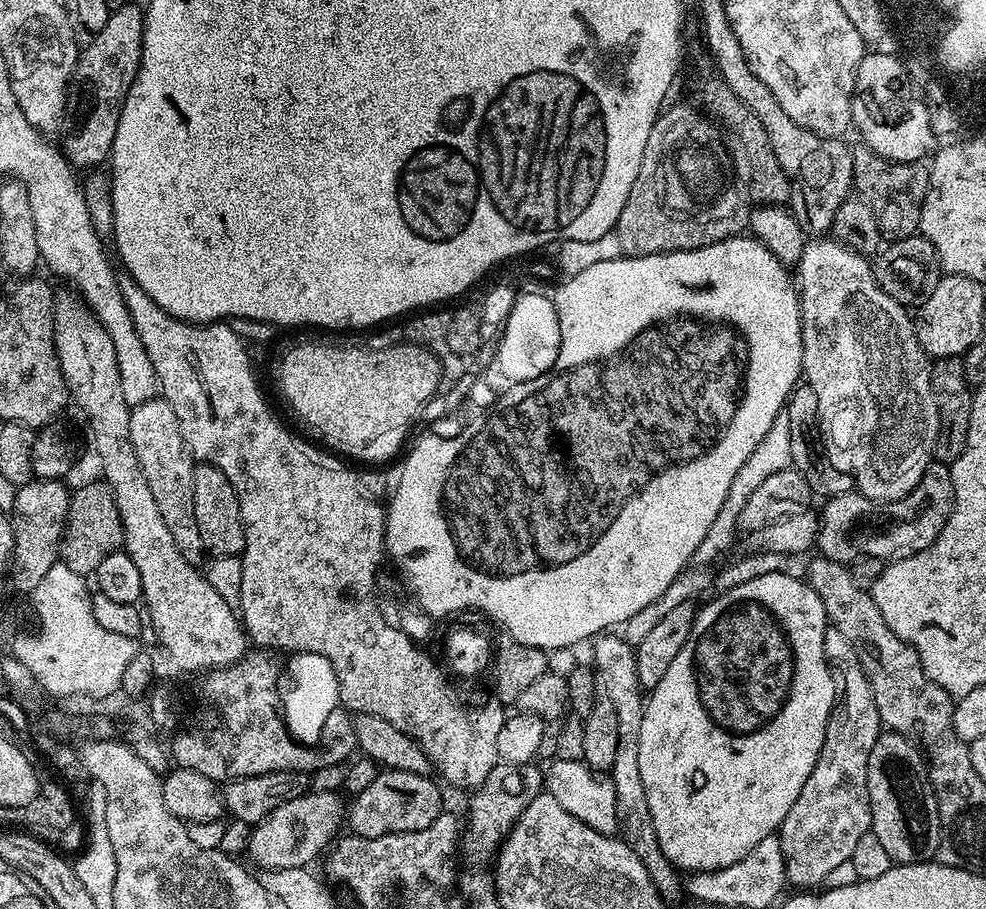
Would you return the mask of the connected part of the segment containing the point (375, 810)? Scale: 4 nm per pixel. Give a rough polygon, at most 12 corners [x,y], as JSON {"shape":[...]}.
{"shape":[[381,771],[351,801],[347,827],[366,838],[426,830],[441,785]]}

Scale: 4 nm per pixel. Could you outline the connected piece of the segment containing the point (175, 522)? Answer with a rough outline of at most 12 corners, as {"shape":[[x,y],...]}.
{"shape":[[157,398],[132,409],[130,442],[188,564],[194,457],[178,414]]}

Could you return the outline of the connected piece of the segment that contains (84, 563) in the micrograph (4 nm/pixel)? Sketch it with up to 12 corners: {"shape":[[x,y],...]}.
{"shape":[[107,483],[71,493],[59,563],[81,574],[121,551]]}

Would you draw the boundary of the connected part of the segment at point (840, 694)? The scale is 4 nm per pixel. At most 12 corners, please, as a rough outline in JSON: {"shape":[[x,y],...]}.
{"shape":[[842,630],[826,738],[778,835],[793,889],[827,881],[872,826],[882,725]]}

